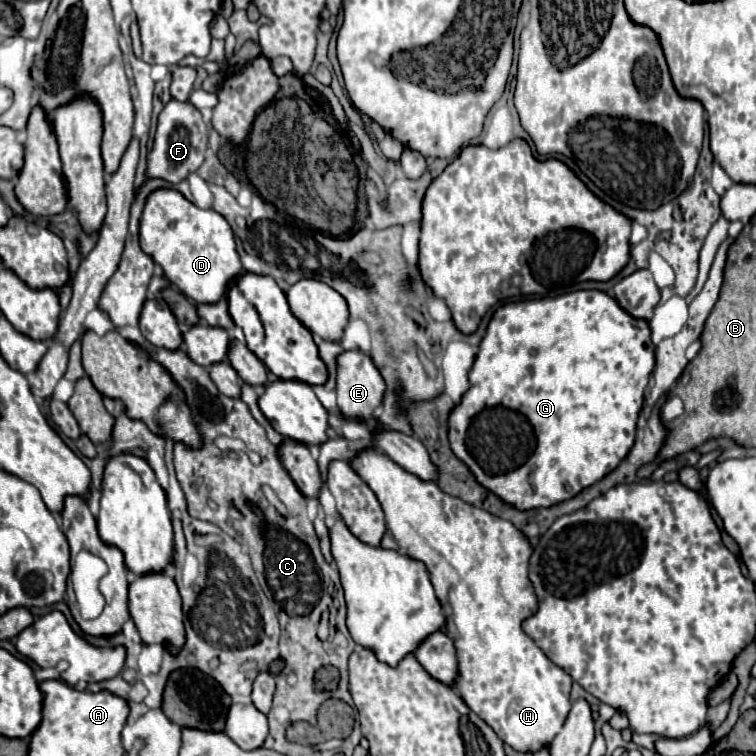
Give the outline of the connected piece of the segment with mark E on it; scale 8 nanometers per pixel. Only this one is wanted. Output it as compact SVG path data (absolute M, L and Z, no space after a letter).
M344 350L336 358L336 392L338 392L338 410L354 422L366 422L372 418L372 410L382 402L386 384L380 370L374 366L372 358L362 350Z

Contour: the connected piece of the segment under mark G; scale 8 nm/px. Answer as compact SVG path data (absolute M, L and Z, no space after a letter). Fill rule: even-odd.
M578 290L570 294L562 294L556 298L538 298L538 300L520 300L508 302L500 306L488 324L486 336L480 342L474 366L468 374L470 388L462 396L462 400L450 410L448 416L448 440L450 448L460 462L472 472L476 482L486 490L494 492L506 504L518 510L532 508L550 508L560 502L566 502L580 494L584 488L596 484L604 476L608 476L630 452L636 434L636 420L644 404L644 392L650 380L650 372L654 368L654 344L650 340L650 328L646 320L632 318L628 312L620 308L620 304L600 290Z

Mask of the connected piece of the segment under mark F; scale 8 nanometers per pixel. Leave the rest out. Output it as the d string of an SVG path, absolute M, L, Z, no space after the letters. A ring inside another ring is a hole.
M172 98L158 116L154 150L148 154L148 176L164 178L176 184L202 166L206 150L208 150L208 124L204 122L200 110L190 102L178 102Z

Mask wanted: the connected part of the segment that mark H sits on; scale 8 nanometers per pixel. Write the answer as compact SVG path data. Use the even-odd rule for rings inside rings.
M372 446L358 450L350 460L350 466L378 496L386 514L386 526L398 546L406 550L408 558L424 562L434 582L436 596L446 618L444 630L452 638L458 654L458 676L454 680L454 688L460 698L514 750L536 752L550 744L568 716L572 678L562 668L552 664L522 630L522 622L532 616L536 608L536 596L528 580L528 558L532 548L524 534L508 520L496 518L486 510L444 494L436 482L410 474L390 456Z

